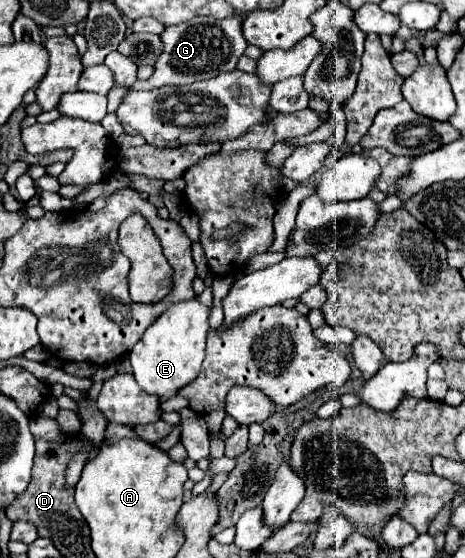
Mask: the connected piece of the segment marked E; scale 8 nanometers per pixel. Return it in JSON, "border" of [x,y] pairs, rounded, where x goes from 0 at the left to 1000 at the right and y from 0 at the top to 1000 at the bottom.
{"border":[[[422,530],[413,538],[370,541],[361,556],[353,556],[353,563],[340,566],[335,577],[323,581],[323,588],[314,588],[314,595],[280,631],[288,677],[305,699],[344,710],[344,717],[357,717],[426,674],[439,645],[443,595],[452,588],[447,570],[452,552],[439,548]]]}

